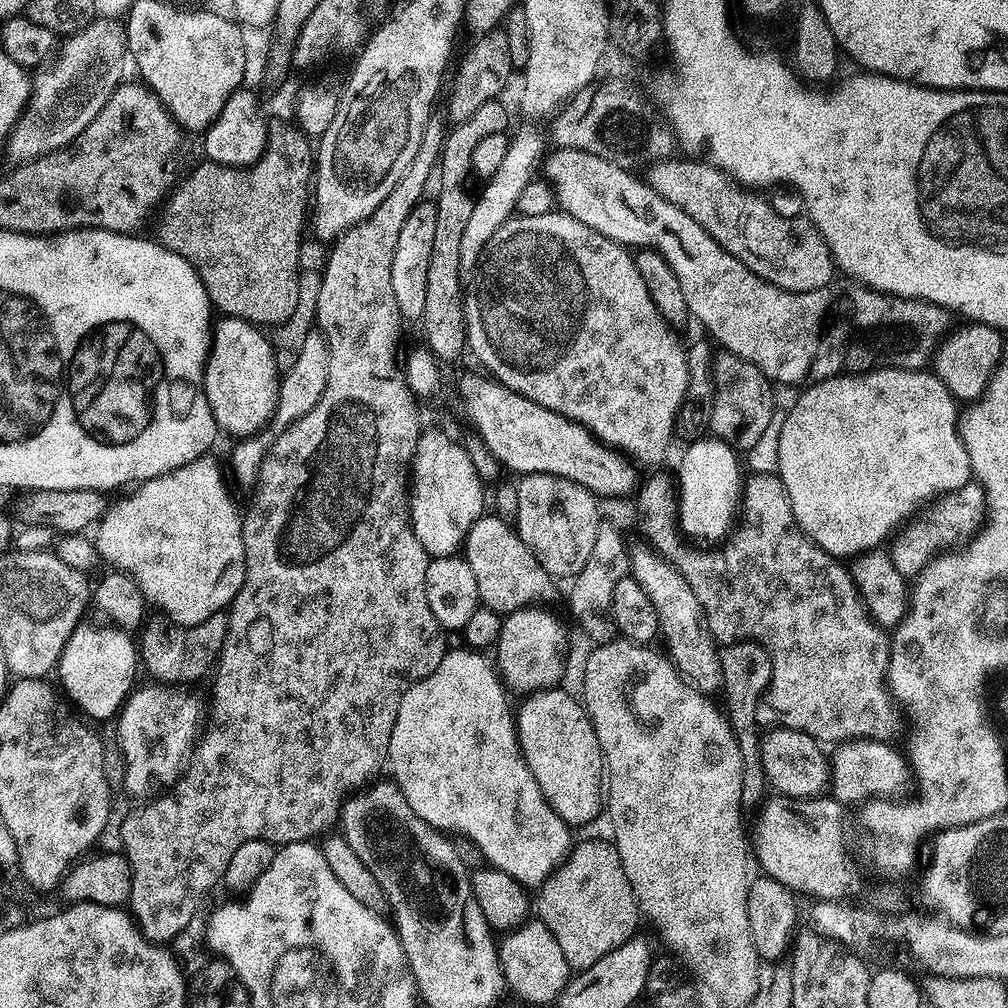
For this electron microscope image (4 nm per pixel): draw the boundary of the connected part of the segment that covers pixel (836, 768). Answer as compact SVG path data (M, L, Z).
M849 740L835 749L836 757L830 760L830 786L834 792L834 799L845 806L865 802L888 802L893 798L900 798L908 788L908 783L913 783L914 773L909 761L892 748L891 743L883 740Z

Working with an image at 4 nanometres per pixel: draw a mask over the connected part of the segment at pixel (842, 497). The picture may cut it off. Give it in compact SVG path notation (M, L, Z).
M874 368L871 372L841 374L831 376L828 380L817 380L808 387L803 389L805 392L797 398L796 405L784 412L782 434L778 438L778 475L786 486L786 494L790 498L796 524L823 552L829 552L837 558L845 558L844 556L855 558L863 552L879 549L884 539L887 541L897 529L908 524L925 506L931 505L933 501L947 495L948 492L957 492L960 487L973 479L968 451L960 437L957 401L948 393L944 383L931 371L911 368Z

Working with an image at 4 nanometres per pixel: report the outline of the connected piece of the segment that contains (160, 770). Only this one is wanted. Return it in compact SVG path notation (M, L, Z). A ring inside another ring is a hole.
M141 683L129 695L115 721L114 736L120 741L120 752L124 756L122 787L136 802L147 802L179 782L201 735L200 719L206 716L205 705L203 708L199 698L187 692L187 687L148 683Z

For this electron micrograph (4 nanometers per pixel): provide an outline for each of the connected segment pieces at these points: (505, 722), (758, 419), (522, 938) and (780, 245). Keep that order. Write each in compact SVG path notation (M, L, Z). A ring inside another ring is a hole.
M467 646L459 647L453 652L452 649L445 651L442 662L438 662L438 666L434 666L432 673L426 678L422 678L417 684L412 684L410 690L406 690L406 694L402 698L402 706L398 706L398 718L394 722L394 730L390 734L386 764L387 767L392 767L391 779L400 787L406 802L410 802L410 810L414 810L414 814L418 814L418 818L422 818L431 828L438 828L445 834L451 834L453 837L465 836L488 859L485 861L491 867L510 874L516 879L517 884L522 884L525 889L532 890L543 884L555 868L567 859L568 853L574 847L573 829L546 802L538 782L534 782L534 774L530 774L530 766L526 766L524 751L520 748L520 739L516 737L514 708L513 705L512 708L508 705L509 693L506 691L506 685L499 671L494 667L493 661L489 657L487 660L484 657L487 655L483 651L473 650Z
M717 351L712 364L712 377L716 383L714 390L714 410L710 432L715 439L724 440L730 447L735 448L740 444L754 446L758 437L770 426L770 418L777 412L778 404L772 397L774 385L767 380L750 362L735 356L733 352Z
M538 918L529 919L519 927L511 929L504 941L500 940L498 951L505 985L512 988L524 1000L532 1004L548 1004L559 1001L561 992L570 979L570 969L562 949L550 930Z
M669 158L659 164L651 165L646 176L648 183L654 190L658 190L658 194L662 194L662 198L674 202L678 210L686 210L686 214L690 214L690 218L694 218L694 222L698 222L698 226L702 226L702 230L706 230L706 234L710 234L710 238L718 242L718 246L734 254L734 258L738 258L738 262L754 270L758 278L791 292L818 290L832 283L838 272L836 261L832 258L832 251L828 248L823 234L811 220L807 218L791 220L790 217L775 212L771 202L756 193L759 191L745 186L736 176L729 175L724 169L716 167L711 162L705 162L703 159L702 161L676 159Z

